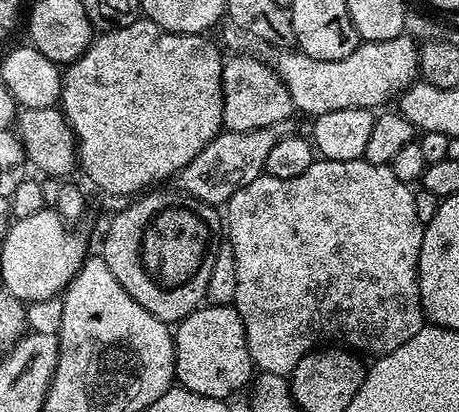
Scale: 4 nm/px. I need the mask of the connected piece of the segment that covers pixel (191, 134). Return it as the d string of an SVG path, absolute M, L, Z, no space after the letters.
M140 17L132 25L124 25L107 30L99 34L94 42L77 61L65 68L62 77L62 97L60 110L66 115L66 120L72 125L74 135L78 139L78 162L81 170L86 170L86 175L99 187L99 192L108 195L129 195L145 192L153 188L161 179L177 176L178 172L184 169L208 145L208 141L215 139L223 130L222 110L222 64L224 55L218 52L218 47L212 40L206 39L205 34L200 35L173 35L171 31L163 31L154 22L145 17Z

